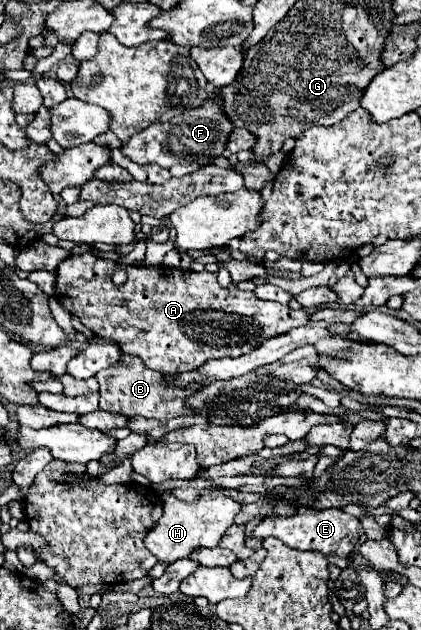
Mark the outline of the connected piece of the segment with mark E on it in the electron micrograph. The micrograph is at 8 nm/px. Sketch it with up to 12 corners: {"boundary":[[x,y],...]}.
{"boundary":[[342,509],[266,517],[252,531],[348,557],[364,529]]}

